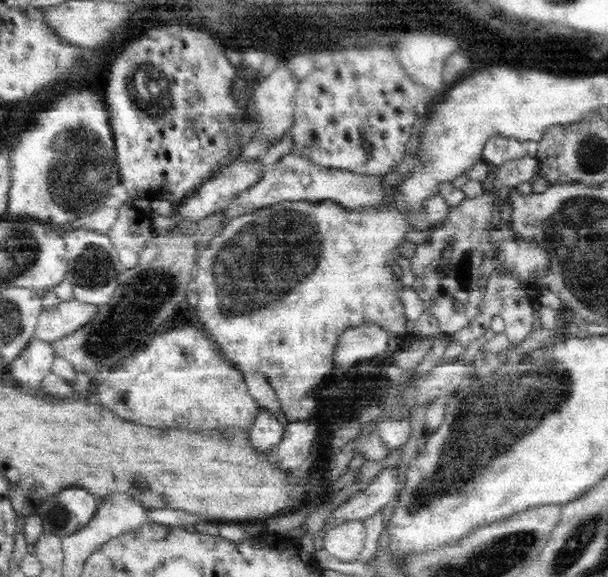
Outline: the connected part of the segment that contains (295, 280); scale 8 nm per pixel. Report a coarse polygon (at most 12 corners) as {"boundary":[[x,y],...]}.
{"boundary":[[280,201],[198,253],[197,328],[291,423],[406,332],[394,213]]}

